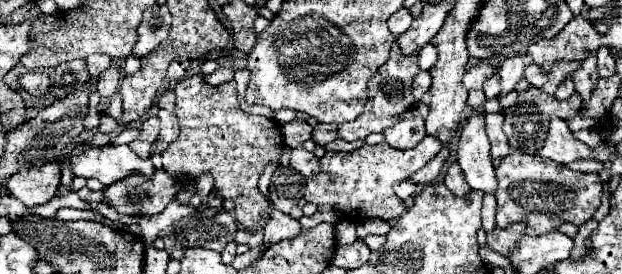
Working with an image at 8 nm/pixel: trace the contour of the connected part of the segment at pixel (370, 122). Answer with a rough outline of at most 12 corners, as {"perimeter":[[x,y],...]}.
{"perimeter":[[394,42],[368,82],[364,112],[348,124],[318,124],[318,144],[366,138],[414,106],[418,56]]}

